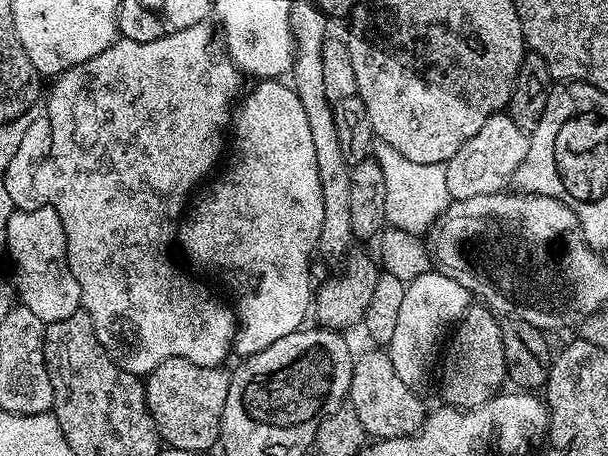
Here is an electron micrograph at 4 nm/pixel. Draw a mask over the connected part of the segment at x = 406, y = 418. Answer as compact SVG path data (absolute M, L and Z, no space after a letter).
M374 352L378 353L366 353L355 360L348 404L356 411L360 423L364 423L364 431L371 438L413 437L426 420L427 406L422 406L421 399L414 394L417 392L396 375L389 352Z

